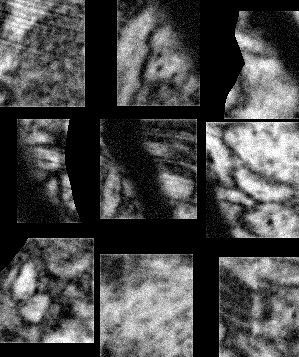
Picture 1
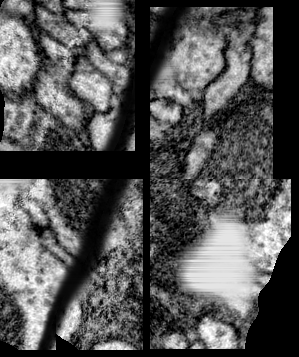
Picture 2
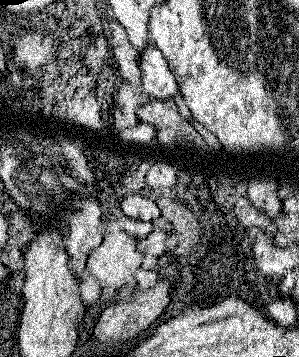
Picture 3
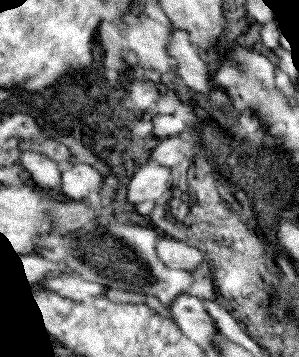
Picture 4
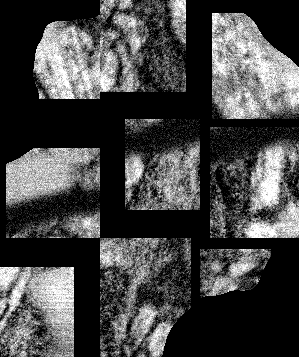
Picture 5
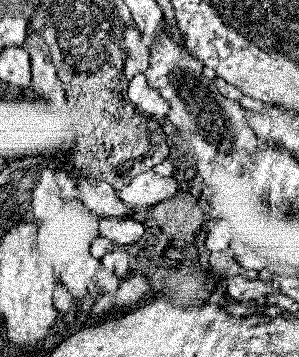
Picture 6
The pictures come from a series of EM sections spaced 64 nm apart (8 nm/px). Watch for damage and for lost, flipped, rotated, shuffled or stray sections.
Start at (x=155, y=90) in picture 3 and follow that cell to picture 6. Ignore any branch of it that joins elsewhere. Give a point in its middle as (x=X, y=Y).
(x=148, y=15)

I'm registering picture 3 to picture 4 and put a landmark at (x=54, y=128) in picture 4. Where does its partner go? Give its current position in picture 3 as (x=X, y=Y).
(x=239, y=239)

